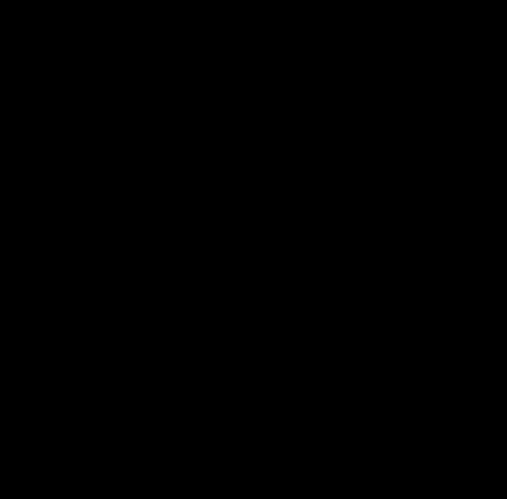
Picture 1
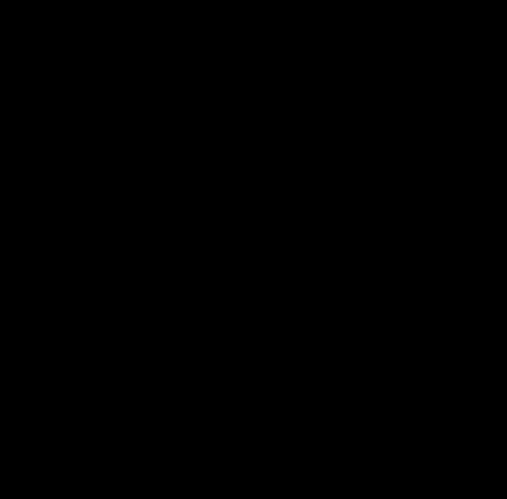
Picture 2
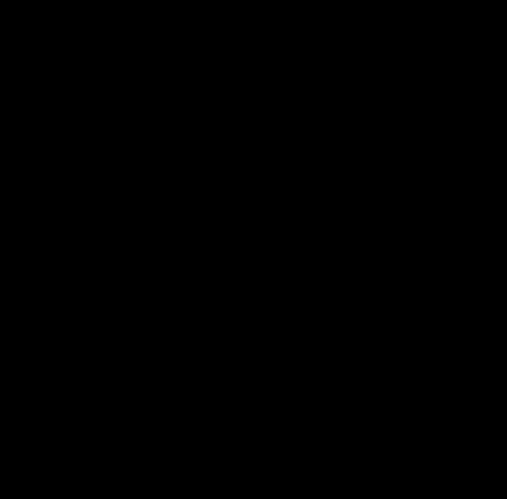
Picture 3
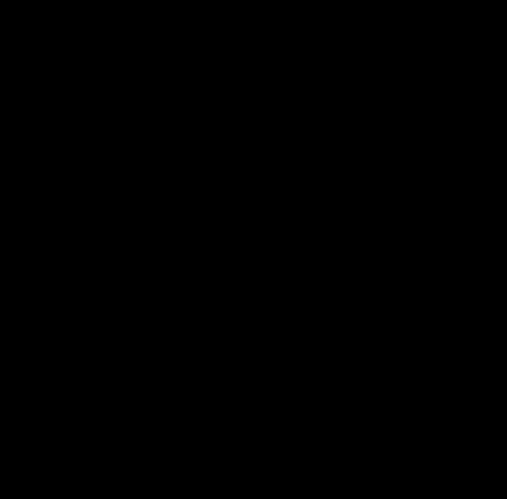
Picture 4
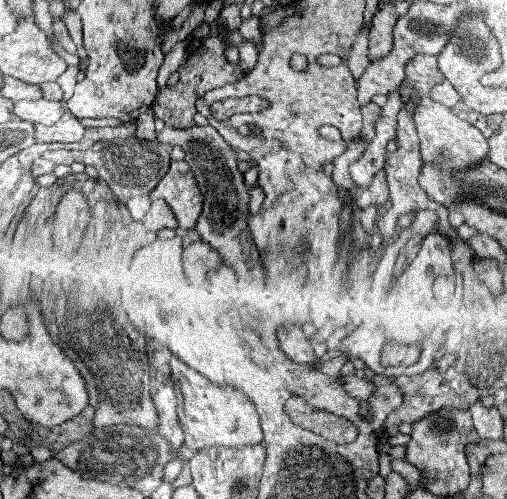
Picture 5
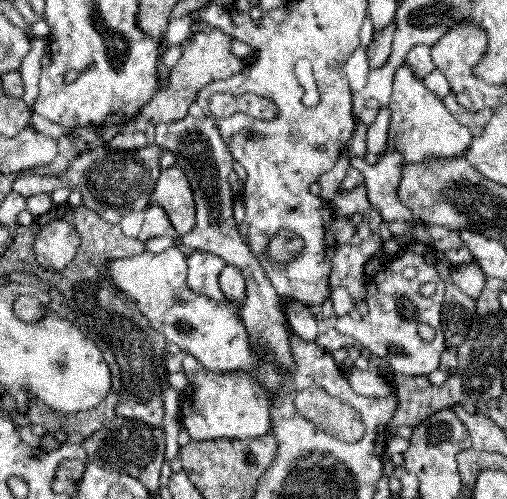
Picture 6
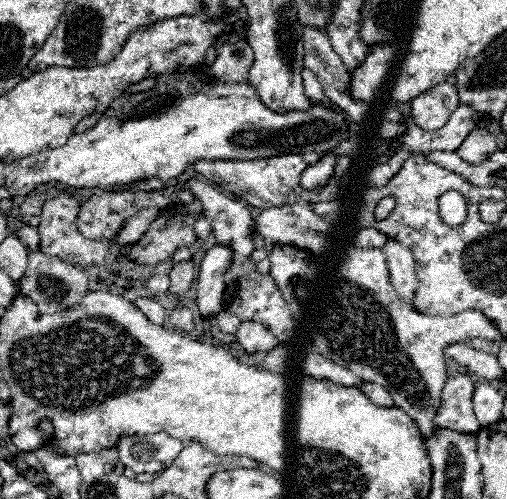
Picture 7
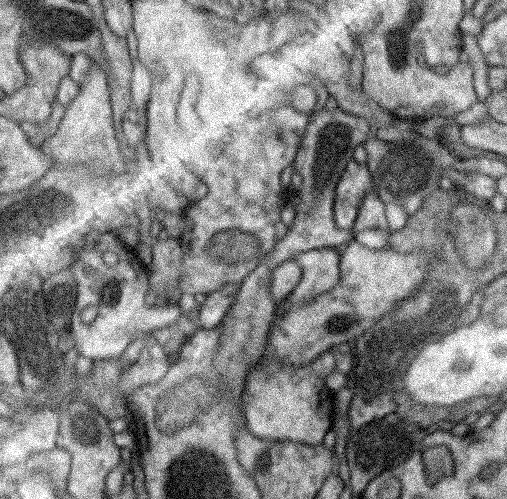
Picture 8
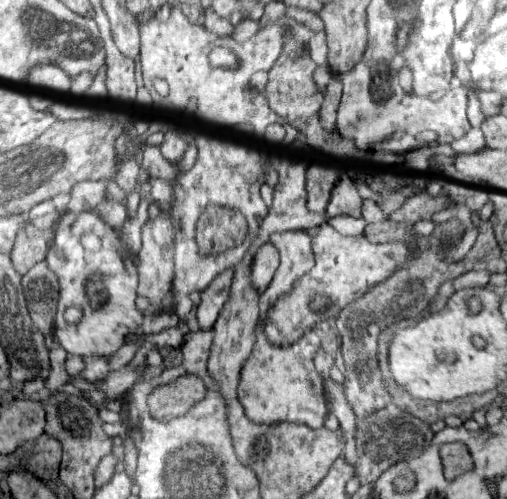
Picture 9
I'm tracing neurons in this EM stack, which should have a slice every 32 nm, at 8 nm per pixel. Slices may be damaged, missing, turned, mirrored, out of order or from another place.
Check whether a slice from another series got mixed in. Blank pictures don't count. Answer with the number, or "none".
7

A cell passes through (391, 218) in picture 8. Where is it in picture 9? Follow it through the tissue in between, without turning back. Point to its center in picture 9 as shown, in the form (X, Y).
(371, 211)

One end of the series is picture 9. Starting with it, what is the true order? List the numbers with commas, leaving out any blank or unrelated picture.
9, 8, 6, 5

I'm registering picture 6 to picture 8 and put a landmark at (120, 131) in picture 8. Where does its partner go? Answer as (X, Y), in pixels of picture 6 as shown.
(383, 116)

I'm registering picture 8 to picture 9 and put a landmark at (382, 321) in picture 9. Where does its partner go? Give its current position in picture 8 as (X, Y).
(408, 339)

